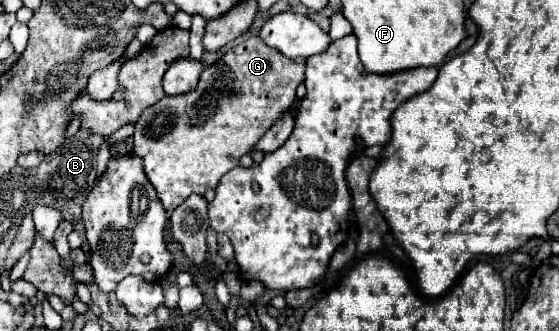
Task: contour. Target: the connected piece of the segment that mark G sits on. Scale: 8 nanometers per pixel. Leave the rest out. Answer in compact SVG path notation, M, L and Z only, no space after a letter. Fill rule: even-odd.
M252 36L228 50L224 58L206 68L200 76L198 88L182 96L164 96L158 104L146 108L136 122L130 154L142 158L144 174L158 192L160 202L168 212L178 208L190 194L204 194L216 188L220 178L230 172L240 156L248 154L252 146L270 130L270 126L292 108L296 88L304 80L304 62L296 62L280 54L276 48L266 46L258 36Z

